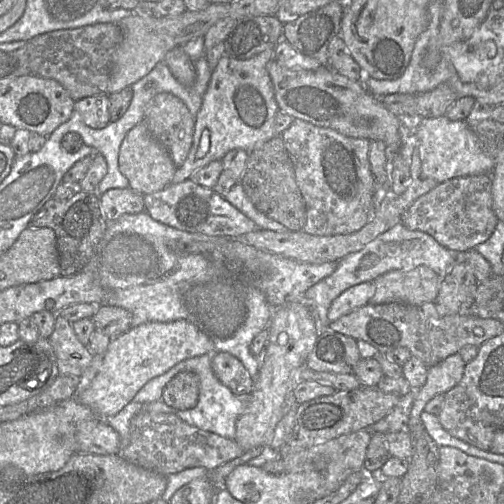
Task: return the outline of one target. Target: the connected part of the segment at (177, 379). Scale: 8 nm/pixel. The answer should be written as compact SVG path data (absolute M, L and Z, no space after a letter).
M183 371L176 374L164 387L162 400L177 410L188 410L197 405L200 381L197 374Z

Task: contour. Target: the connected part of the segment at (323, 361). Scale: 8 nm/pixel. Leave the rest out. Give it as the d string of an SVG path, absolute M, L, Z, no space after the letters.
M328 327L319 334L305 365L319 372L353 374L360 359L357 341Z

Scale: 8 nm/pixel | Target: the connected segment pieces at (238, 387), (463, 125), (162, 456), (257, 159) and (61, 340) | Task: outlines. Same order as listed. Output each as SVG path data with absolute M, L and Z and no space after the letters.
M214 352L211 366L215 376L236 396L247 399L253 391L254 379L242 362L228 352Z
M446 115L425 118L417 124L415 135L422 173L439 184L457 177L490 174L495 167L495 161L483 151L478 136L465 120L452 121Z
M139 412L130 421L129 445L118 454L146 470L170 475L193 467L204 467L210 472L244 452L235 440L191 426L175 414Z
M275 136L248 154L240 182L255 208L290 231L301 231L306 205L296 182L292 161L280 136Z
M56 314L54 330L48 339L54 350L59 373L80 378L94 355L88 346L78 340L72 323Z

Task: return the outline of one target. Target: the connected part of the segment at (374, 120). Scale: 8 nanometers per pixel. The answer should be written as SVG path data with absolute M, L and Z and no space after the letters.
M272 59L266 69L281 112L318 127L333 129L348 137L383 142L390 168L390 191L395 195L405 192L411 184L411 175L410 163L401 155L400 121L386 109L379 97L371 94L361 82L338 74L330 66L321 66L314 71L291 70Z

